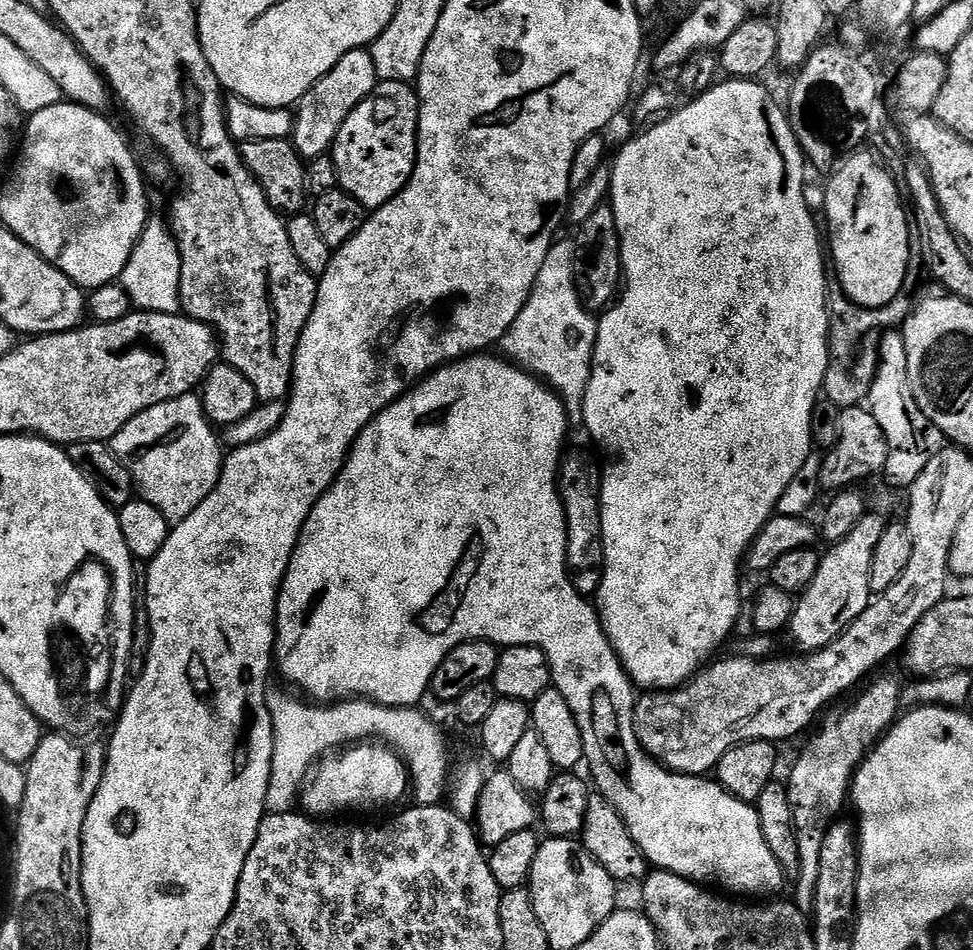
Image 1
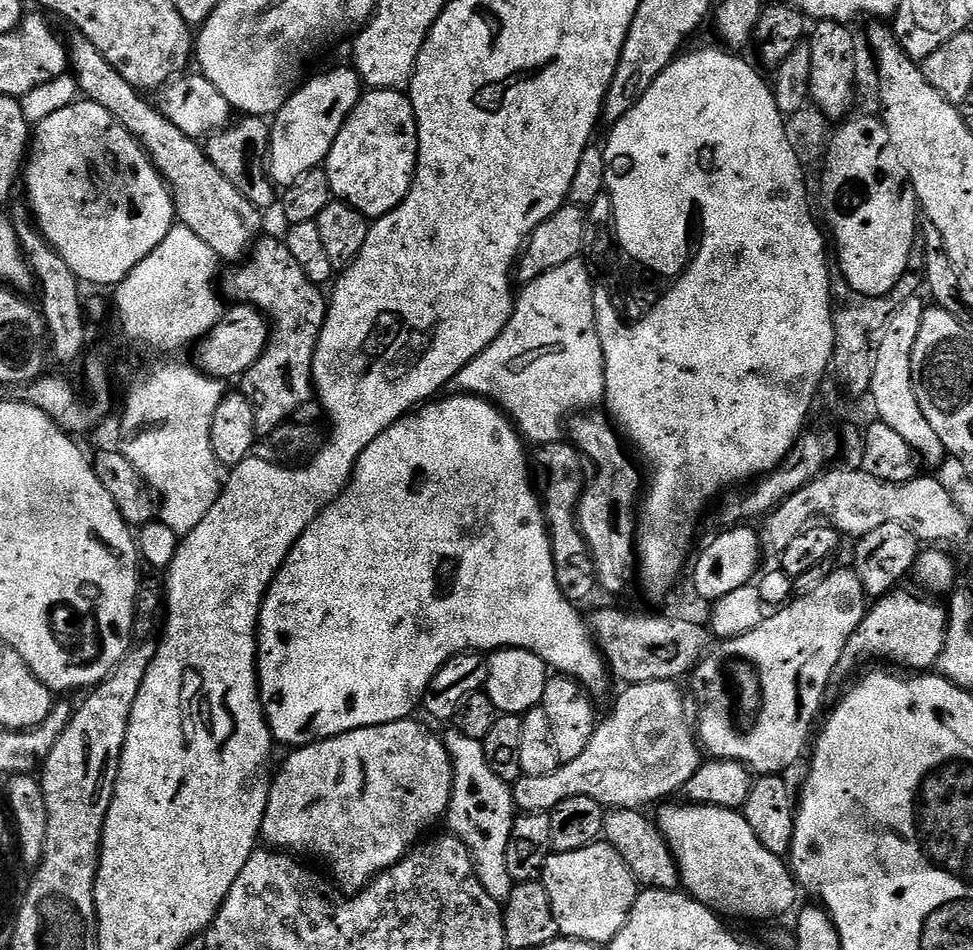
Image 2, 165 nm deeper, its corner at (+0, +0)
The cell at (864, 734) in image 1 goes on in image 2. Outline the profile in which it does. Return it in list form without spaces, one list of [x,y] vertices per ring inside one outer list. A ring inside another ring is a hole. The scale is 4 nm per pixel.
[[[897,590],[881,596],[876,604],[867,609],[846,650],[836,667],[835,679],[844,680],[859,664],[867,660],[889,660],[897,664],[897,669],[907,670],[912,674],[924,674],[935,669],[938,654],[946,642],[948,629],[948,609],[943,603],[935,604],[935,599],[927,595],[915,596],[912,592]]]

